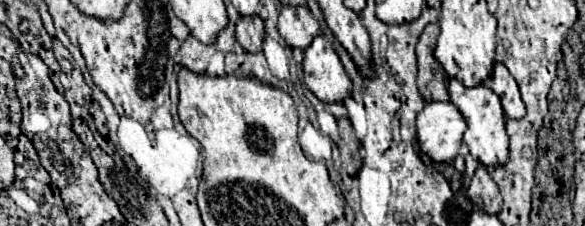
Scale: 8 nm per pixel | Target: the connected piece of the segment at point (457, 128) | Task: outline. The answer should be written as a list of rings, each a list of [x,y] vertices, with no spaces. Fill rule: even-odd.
[[[427,103],[417,115],[421,151],[437,163],[451,163],[461,145],[467,123],[453,103]]]

